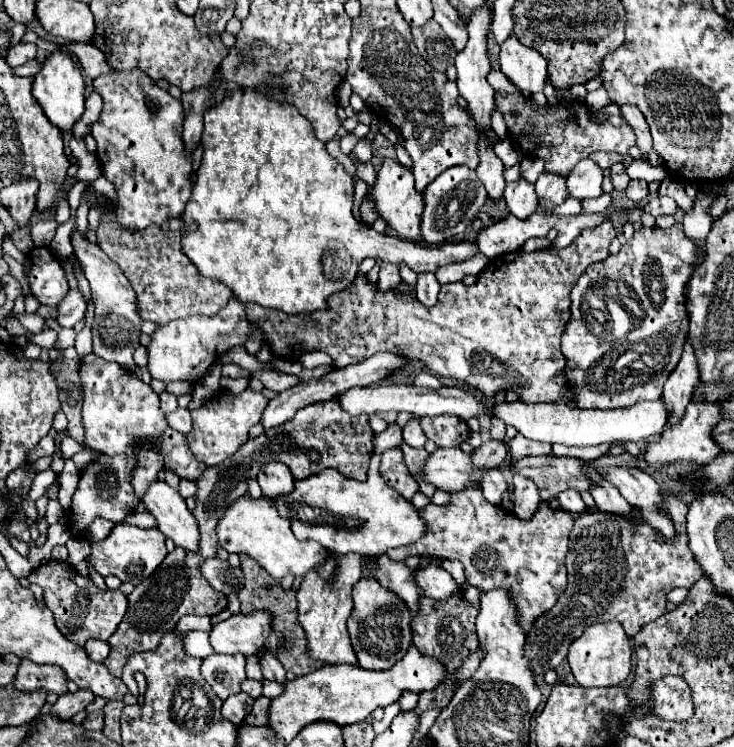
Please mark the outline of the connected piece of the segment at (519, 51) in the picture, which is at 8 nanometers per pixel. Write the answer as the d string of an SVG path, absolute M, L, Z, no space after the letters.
M511 33L509 39L501 45L499 61L505 77L513 85L517 85L525 95L543 91L543 83L547 79L547 61L537 49L523 45Z

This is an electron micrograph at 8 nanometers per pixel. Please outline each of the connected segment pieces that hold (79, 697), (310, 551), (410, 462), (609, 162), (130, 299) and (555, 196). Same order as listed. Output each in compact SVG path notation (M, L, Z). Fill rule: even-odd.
M77 691L77 693L65 693L61 695L55 705L51 707L51 715L59 717L61 721L67 721L71 719L75 713L83 711L91 701L95 699L95 695L91 691Z
M239 497L225 511L225 517L219 521L217 537L219 537L219 543L225 551L237 553L237 555L245 553L245 555L253 557L277 581L283 579L289 573L293 577L305 577L309 571L315 569L323 581L331 583L337 575L337 569L339 569L337 559L323 545L319 545L317 541L305 541L305 543L297 541L291 527L289 527L289 521L281 519L277 515L275 505L267 497L259 497L259 499ZM267 523L279 523L279 525L269 527L269 531L267 531Z
M405 443L401 445L401 451L405 453L405 463L411 473L415 473L415 469L419 469L419 465L423 465L423 461L427 461L427 457L429 457L429 453L425 449L411 449Z
M597 151L589 156L601 169L611 168L611 166L620 160L620 154L615 152Z
M79 231L71 233L71 243L73 243L73 253L79 259L79 263L83 265L83 273L85 273L87 281L91 283L91 293L93 293L93 301L95 301L95 319L93 319L93 327L91 327L91 329L97 329L97 335L93 339L95 355L105 361L115 361L125 369L133 369L135 367L133 351L139 347L141 325L143 325L143 319L139 317L139 305L137 305L135 291L131 289L131 285L129 285L127 277L123 275L123 271L119 269L119 265L115 265L99 249L99 245L93 245L87 239L83 239L79 235Z
M543 173L537 183L535 183L535 191L539 195L539 207L543 211L553 211L557 205L561 205L567 199L567 191L565 191L565 179L551 175L551 173Z

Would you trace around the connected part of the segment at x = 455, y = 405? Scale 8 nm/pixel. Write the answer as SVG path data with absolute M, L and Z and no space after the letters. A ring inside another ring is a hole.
M379 385L379 387L353 387L347 393L339 395L339 403L345 411L351 415L361 413L377 413L377 411L411 411L415 415L457 415L461 419L475 417L483 411L483 405L477 403L477 397L473 393L467 393L459 387L441 387L441 389L429 389L429 387L407 387L407 385Z

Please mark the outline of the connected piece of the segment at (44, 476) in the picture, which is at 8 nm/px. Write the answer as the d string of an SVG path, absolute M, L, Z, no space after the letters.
M51 469L37 472L27 497L33 501L37 501L39 497L44 495L44 489L46 490L46 487L50 486L56 478L57 475Z

